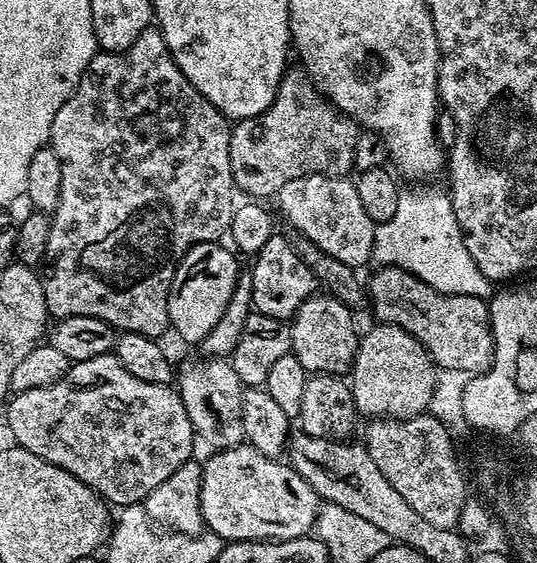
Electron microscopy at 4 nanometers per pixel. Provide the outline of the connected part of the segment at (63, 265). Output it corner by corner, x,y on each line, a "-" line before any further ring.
151,27
146,29
122,53
107,53
99,51
95,53
92,63
84,71
76,91
66,100
64,107
56,111
56,119
52,119
50,128
49,148
56,151
56,159
60,159
60,203
54,214
50,217
50,234
48,235
48,251
46,258
40,266
42,290
46,300
46,312
51,318
75,317
76,315
88,315
96,319
104,319
113,325
115,330
127,333
139,333
145,337
161,338
162,332
170,329
170,316
168,315
168,299
170,298
170,284
176,275
176,267
180,259
194,245
205,241
217,242
218,237
227,232
230,220
236,208
234,193
236,186
232,175
232,163
230,162
230,131
232,125
222,112
180,71
180,67
172,59
168,47
164,43
164,35
161,29

